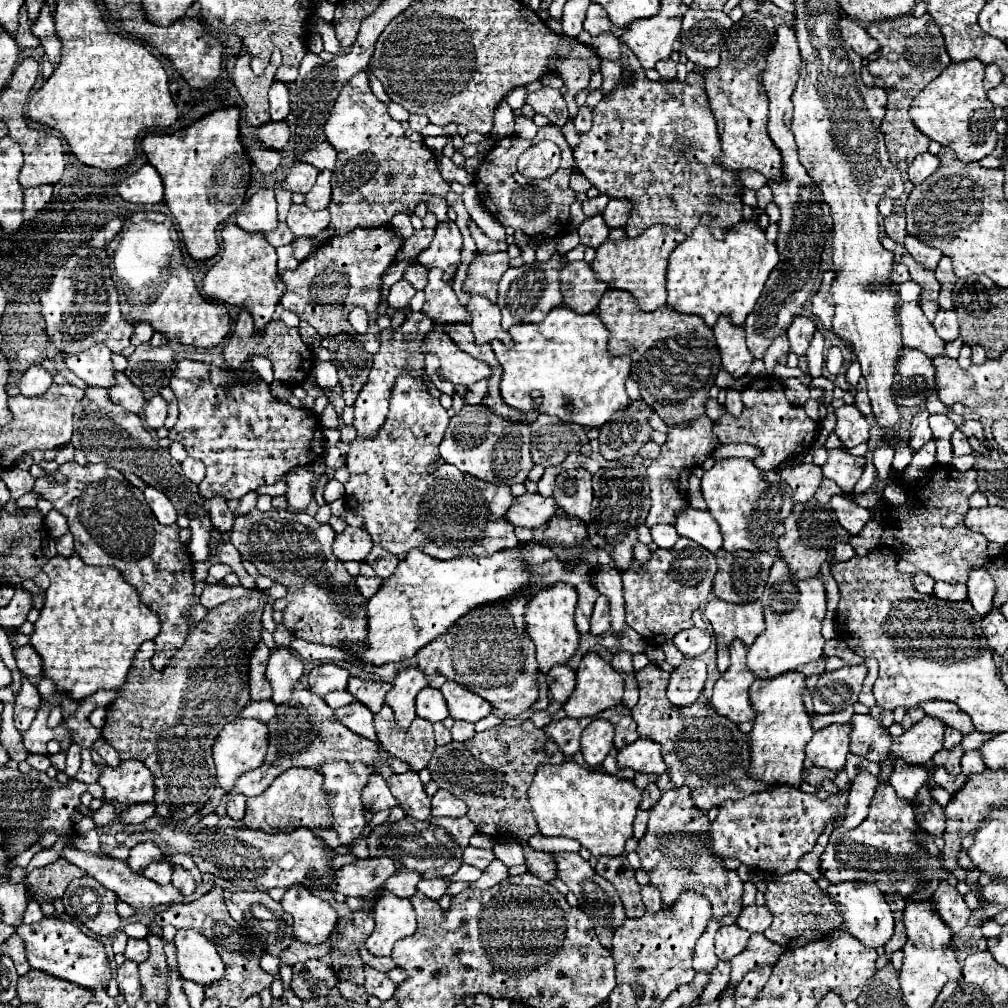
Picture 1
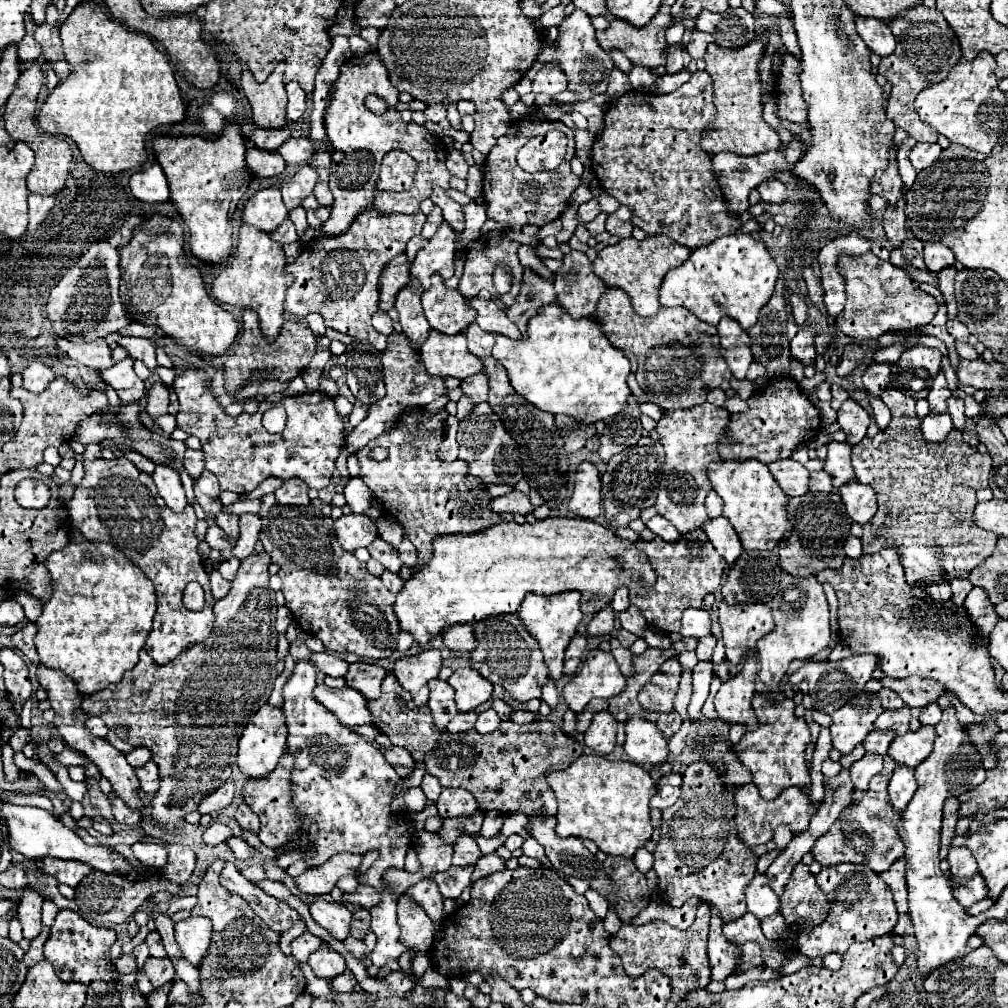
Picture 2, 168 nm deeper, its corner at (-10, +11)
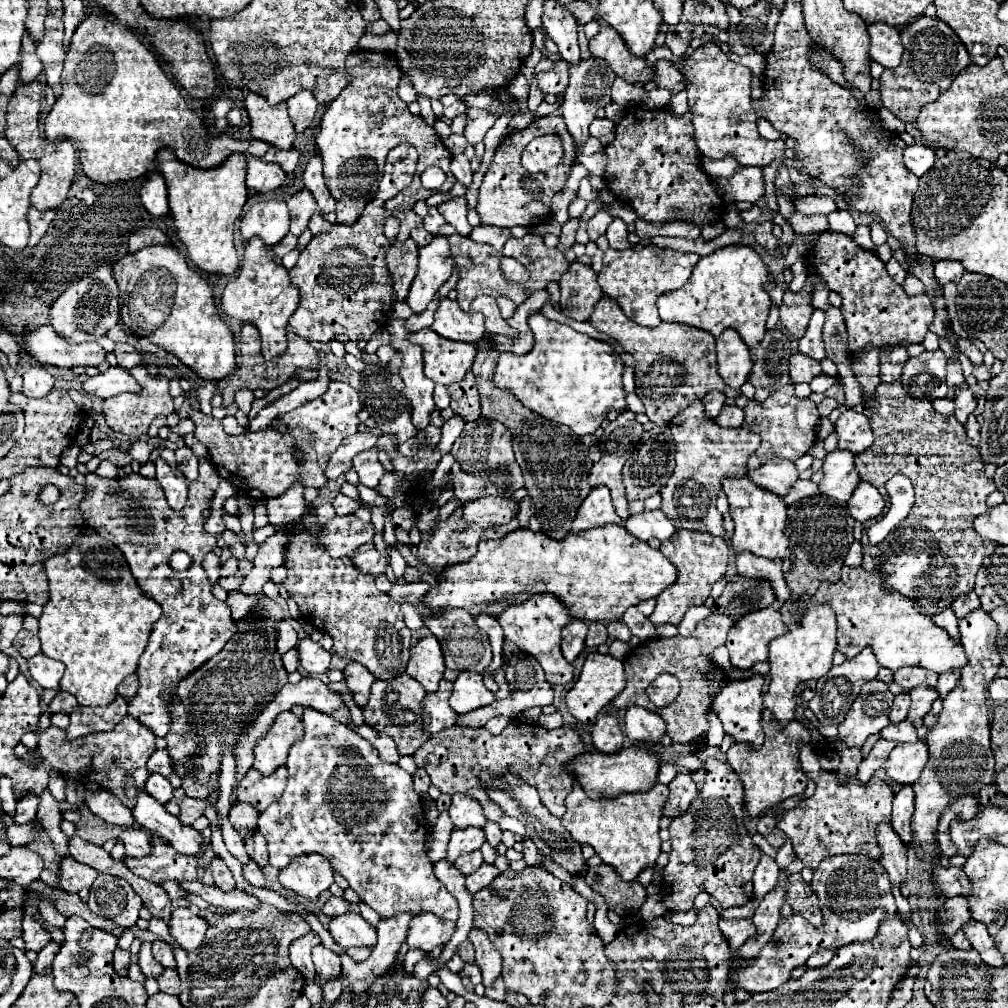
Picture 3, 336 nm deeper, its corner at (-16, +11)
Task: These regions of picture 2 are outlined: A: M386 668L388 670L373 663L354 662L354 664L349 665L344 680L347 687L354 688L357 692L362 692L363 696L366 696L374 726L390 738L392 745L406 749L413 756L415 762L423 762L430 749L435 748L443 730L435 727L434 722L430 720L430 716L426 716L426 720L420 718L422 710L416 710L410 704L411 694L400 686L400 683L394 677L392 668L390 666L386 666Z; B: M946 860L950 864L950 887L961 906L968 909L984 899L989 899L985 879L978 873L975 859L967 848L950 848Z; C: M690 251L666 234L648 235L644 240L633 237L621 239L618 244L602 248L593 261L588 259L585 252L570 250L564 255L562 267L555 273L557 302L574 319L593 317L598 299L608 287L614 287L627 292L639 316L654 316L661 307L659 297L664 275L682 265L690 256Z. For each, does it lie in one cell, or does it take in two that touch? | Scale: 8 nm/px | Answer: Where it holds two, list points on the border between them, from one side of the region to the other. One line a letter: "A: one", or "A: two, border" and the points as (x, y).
A: two, border (388, 670), (381, 682), (381, 693), (375, 699), (368, 700)
B: two, border (977, 873), (959, 886), (950, 882)
C: two, border (593, 261), (593, 271), (608, 286)

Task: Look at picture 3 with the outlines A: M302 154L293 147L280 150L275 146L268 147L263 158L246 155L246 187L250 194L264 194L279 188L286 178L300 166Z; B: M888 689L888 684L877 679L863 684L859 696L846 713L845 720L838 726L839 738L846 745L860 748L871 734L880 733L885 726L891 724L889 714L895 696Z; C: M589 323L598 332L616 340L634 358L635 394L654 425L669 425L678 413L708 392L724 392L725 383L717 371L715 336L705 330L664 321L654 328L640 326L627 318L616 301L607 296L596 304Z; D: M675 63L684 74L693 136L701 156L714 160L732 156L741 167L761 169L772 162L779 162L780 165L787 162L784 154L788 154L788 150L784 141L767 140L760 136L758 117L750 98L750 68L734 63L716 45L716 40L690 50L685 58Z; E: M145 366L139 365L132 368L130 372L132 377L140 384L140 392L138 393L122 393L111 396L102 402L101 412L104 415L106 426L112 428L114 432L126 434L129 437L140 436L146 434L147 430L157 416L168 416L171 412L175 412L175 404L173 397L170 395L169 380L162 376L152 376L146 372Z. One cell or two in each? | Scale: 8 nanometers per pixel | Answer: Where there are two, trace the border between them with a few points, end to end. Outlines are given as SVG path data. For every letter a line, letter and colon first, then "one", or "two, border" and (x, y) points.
A: two, border (261, 159), (275, 163), (286, 174)
B: one
C: one
D: one
E: one

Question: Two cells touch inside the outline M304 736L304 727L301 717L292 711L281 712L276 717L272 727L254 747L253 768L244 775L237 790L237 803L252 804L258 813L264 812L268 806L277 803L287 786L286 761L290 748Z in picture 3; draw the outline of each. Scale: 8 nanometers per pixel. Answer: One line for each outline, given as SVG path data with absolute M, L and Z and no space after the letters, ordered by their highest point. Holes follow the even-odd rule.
M292 711L281 712L266 736L254 747L254 769L263 775L273 774L280 766L286 765L290 748L303 736L301 717Z
M286 765L280 766L273 774L263 775L254 767L244 775L237 790L237 803L252 804L258 813L277 803L287 786Z

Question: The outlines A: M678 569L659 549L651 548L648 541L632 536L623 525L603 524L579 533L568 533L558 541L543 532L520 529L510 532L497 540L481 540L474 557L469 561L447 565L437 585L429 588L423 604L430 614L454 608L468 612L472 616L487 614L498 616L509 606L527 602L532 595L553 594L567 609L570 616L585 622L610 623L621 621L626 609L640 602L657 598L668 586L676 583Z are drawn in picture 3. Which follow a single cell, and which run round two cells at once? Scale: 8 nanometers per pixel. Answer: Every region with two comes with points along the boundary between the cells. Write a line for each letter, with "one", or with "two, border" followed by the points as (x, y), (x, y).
A: one

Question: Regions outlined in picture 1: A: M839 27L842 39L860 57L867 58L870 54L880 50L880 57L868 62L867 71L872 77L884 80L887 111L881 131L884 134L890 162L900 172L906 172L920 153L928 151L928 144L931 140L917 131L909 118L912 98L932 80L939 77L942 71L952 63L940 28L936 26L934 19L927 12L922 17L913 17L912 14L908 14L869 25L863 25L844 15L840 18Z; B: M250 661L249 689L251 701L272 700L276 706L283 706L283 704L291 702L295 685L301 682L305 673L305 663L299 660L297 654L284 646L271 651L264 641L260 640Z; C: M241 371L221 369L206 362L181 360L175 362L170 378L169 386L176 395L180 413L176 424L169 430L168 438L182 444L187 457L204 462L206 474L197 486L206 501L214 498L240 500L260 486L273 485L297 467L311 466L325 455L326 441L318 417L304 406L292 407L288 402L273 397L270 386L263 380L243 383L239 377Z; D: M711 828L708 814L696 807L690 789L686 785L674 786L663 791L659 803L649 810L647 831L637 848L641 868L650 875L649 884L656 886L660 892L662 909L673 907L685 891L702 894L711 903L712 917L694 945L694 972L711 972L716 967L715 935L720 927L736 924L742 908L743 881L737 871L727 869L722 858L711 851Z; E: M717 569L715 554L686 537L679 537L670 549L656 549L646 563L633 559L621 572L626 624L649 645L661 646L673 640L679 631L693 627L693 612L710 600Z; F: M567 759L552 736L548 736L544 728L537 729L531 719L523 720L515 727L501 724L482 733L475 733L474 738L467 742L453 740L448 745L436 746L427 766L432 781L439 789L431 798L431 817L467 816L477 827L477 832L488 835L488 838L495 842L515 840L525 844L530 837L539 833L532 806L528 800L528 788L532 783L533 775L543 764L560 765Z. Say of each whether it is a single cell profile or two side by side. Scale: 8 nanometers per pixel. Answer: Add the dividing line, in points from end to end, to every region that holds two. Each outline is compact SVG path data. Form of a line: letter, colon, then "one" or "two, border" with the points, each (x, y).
A: two, border (866, 25), (866, 30), (879, 43), (880, 50)
B: two, border (271, 651), (267, 666), (268, 684), (272, 692), (271, 699)
C: one
D: one
E: one
F: two, border (439, 790), (448, 790), (459, 798), (466, 805), (467, 815)

